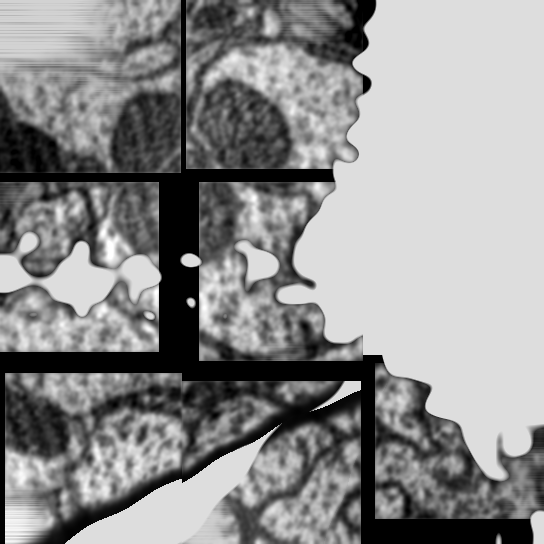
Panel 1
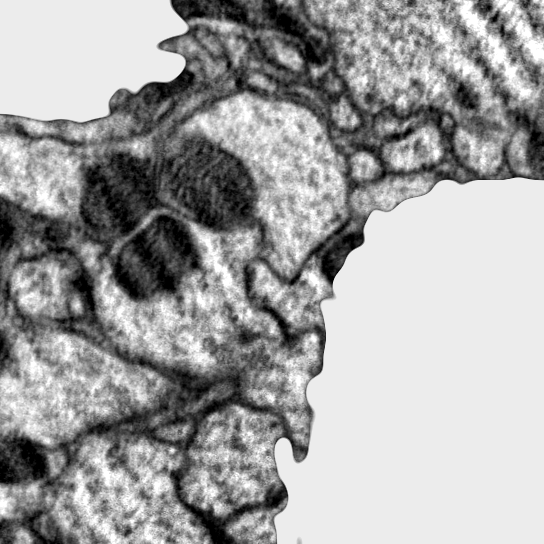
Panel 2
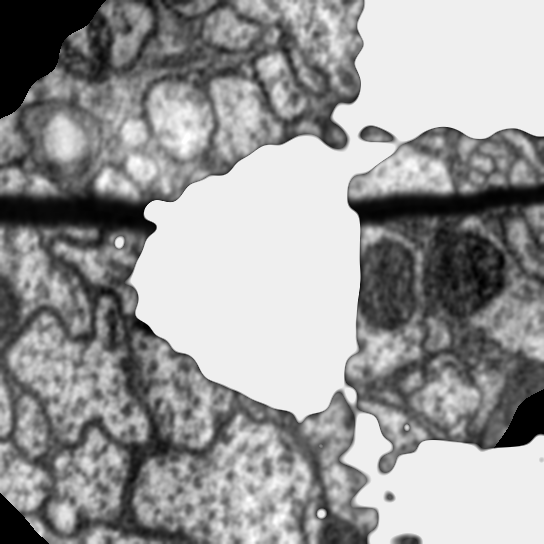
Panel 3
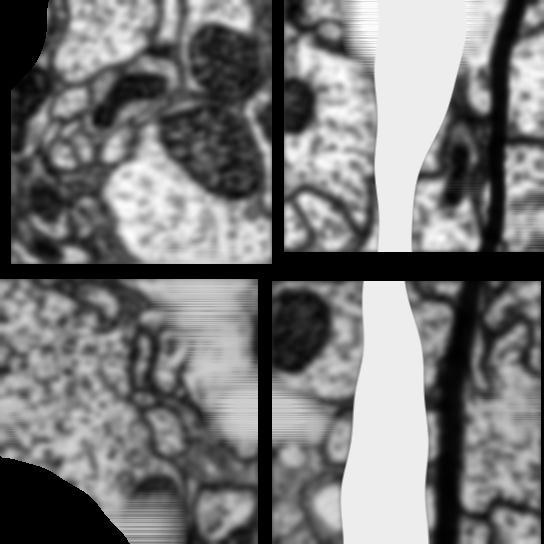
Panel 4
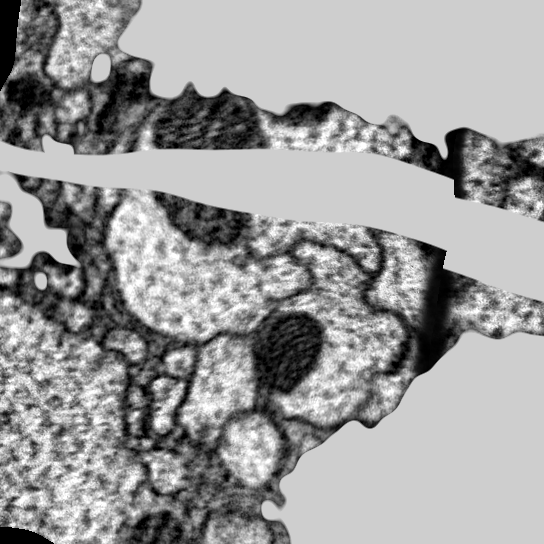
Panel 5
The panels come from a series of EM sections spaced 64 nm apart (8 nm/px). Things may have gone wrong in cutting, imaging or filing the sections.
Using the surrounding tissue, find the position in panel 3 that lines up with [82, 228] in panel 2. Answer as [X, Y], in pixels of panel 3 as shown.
[458, 324]

